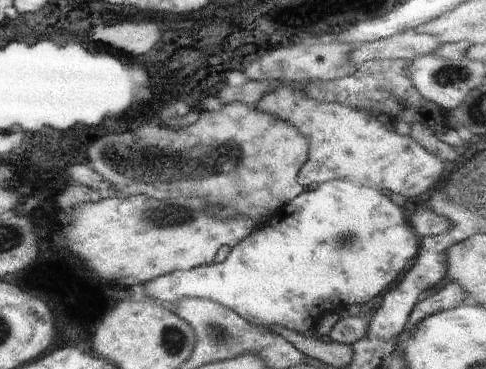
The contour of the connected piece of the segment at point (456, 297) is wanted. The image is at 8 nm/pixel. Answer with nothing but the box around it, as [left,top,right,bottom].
[408,283,465,329]

